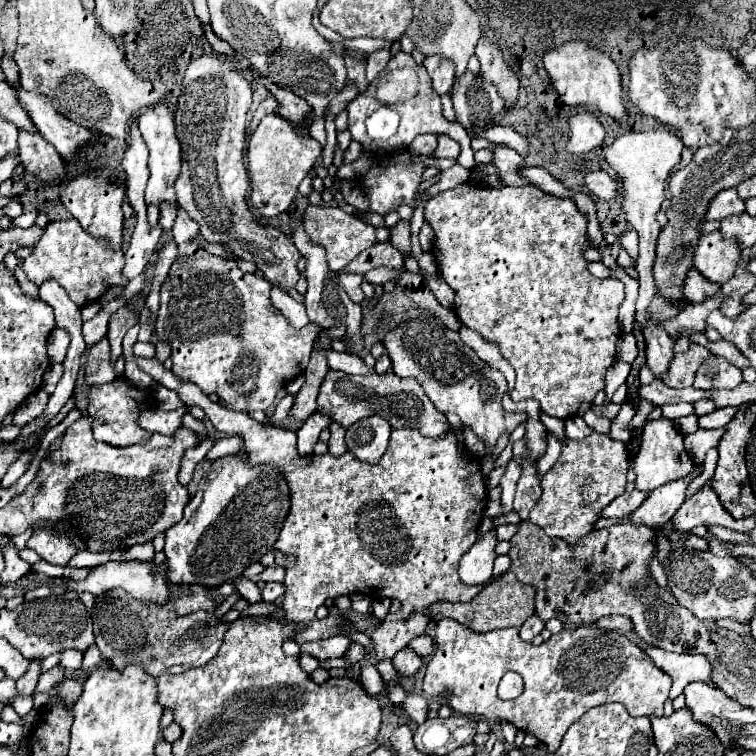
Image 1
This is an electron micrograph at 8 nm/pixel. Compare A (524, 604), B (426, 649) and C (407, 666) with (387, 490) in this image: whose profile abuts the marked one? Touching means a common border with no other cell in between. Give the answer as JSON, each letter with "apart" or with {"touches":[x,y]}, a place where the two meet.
{"A":{"touches":[450,601]},"B":{"touches":[415,638]},"C":{"touches":[399,650]}}

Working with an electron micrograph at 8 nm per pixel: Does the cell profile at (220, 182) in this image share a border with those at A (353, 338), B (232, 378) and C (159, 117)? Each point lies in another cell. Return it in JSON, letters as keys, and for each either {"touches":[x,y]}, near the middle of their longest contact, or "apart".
{"A":{"touches":[295,246]},"B":{"touches":[187,213]},"C":{"touches":[181,155]}}

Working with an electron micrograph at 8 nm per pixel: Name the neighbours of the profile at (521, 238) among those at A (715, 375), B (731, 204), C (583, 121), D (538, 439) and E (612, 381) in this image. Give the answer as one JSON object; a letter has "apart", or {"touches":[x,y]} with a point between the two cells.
{"A":"apart","B":"apart","C":"apart","D":{"touches":[525,400]},"E":{"touches":[605,374]}}

